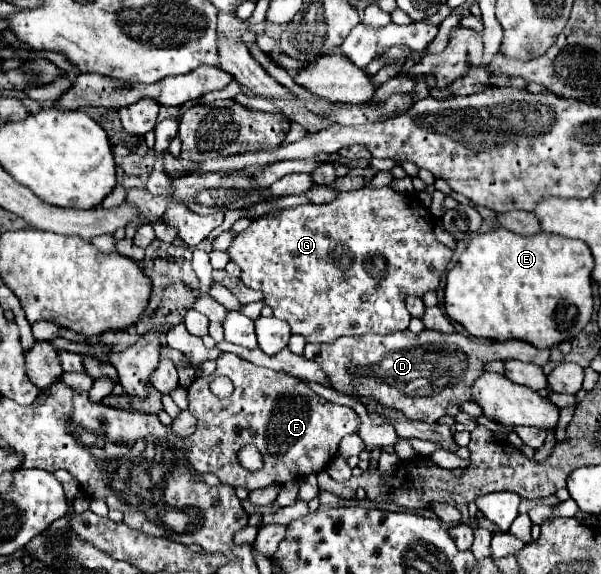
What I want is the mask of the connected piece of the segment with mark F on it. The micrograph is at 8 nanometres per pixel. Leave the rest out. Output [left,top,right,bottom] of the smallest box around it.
[186,353,360,491]

